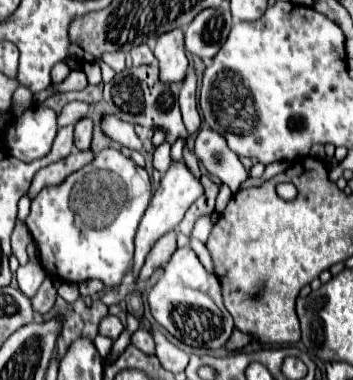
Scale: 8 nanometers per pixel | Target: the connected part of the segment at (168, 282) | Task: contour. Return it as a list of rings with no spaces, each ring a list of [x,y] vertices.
[[[190,246],[176,248],[168,264],[164,266],[162,278],[148,292],[148,304],[154,320],[166,328],[180,342],[194,348],[212,348],[224,346],[234,330],[232,316],[224,310],[220,284],[212,274],[206,274],[206,268],[200,264],[198,256]]]

